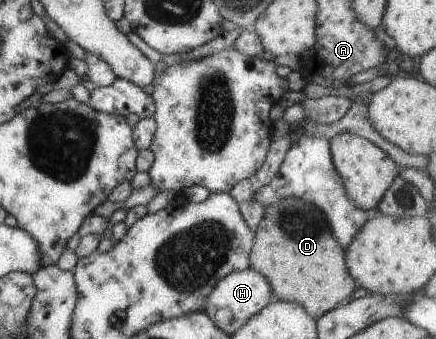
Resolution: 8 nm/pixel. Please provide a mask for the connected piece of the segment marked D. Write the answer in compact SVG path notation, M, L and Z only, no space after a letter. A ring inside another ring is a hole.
M283 198L268 206L254 237L250 267L267 278L274 299L301 304L317 319L360 293L349 274L345 252L331 234L325 212L315 204L299 198Z

